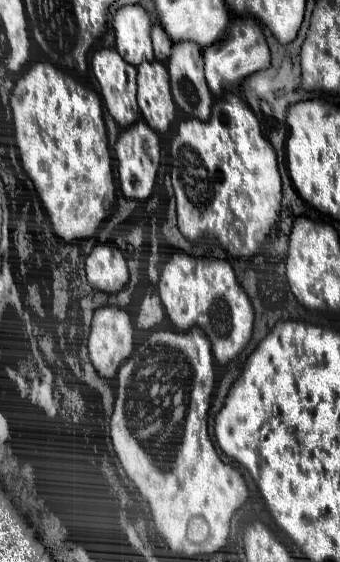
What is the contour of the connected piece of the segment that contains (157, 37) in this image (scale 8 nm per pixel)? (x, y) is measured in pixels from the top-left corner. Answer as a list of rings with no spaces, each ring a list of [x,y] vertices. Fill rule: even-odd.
[[[160,25],[152,27],[152,49],[154,49],[154,57],[160,63],[166,63],[170,57],[170,49],[172,49],[172,41],[166,35],[166,31]]]

